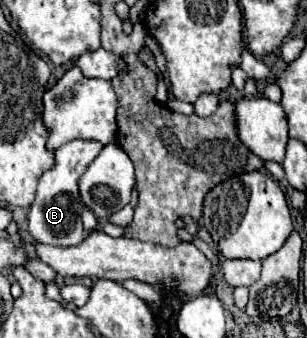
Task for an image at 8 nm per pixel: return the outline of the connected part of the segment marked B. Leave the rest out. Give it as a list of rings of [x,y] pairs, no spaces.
[[[72,140],[64,146],[60,146],[54,154],[54,166],[42,174],[36,200],[30,206],[28,214],[28,230],[38,244],[52,244],[60,248],[76,246],[80,240],[84,240],[82,230],[82,204],[78,196],[78,178],[84,172],[84,168],[100,154],[104,144],[96,144],[96,140]]]

